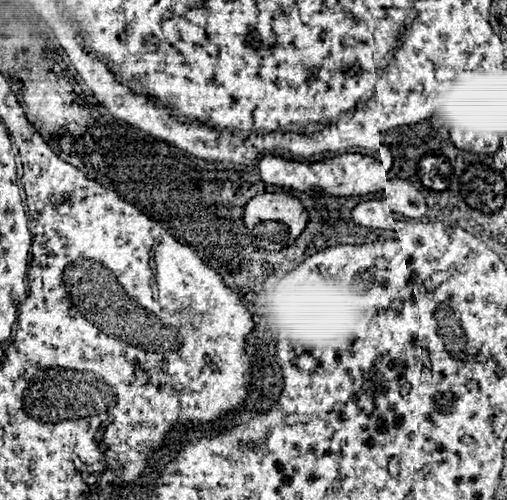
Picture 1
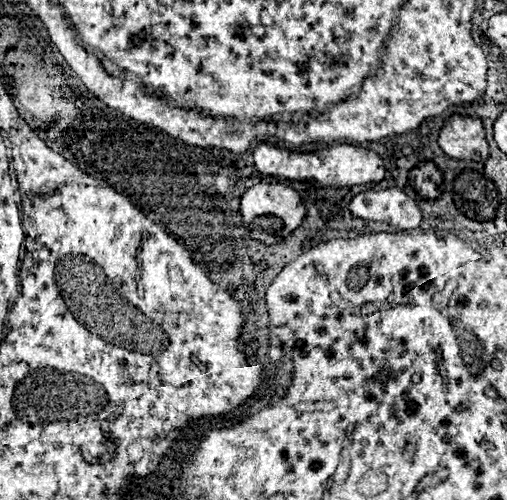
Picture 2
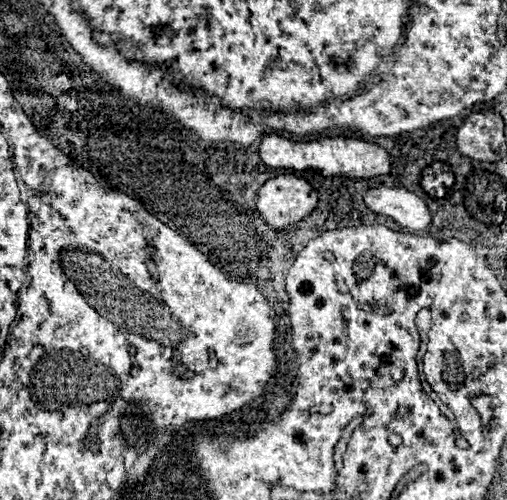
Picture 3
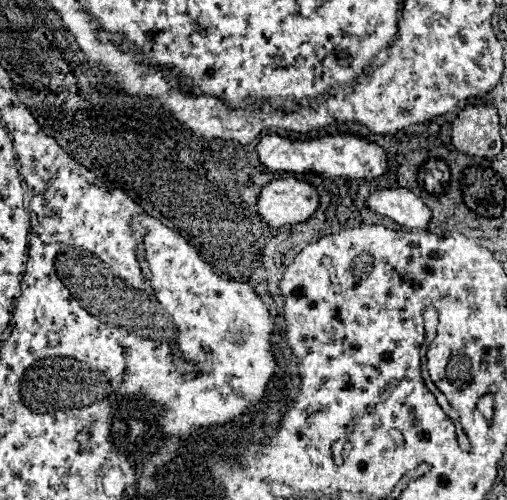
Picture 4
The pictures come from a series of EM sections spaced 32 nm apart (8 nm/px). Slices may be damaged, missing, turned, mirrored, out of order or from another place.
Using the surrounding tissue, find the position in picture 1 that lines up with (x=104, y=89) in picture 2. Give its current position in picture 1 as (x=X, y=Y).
(x=114, y=95)

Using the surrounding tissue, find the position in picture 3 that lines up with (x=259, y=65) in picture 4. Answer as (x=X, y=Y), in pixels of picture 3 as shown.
(x=260, y=64)

